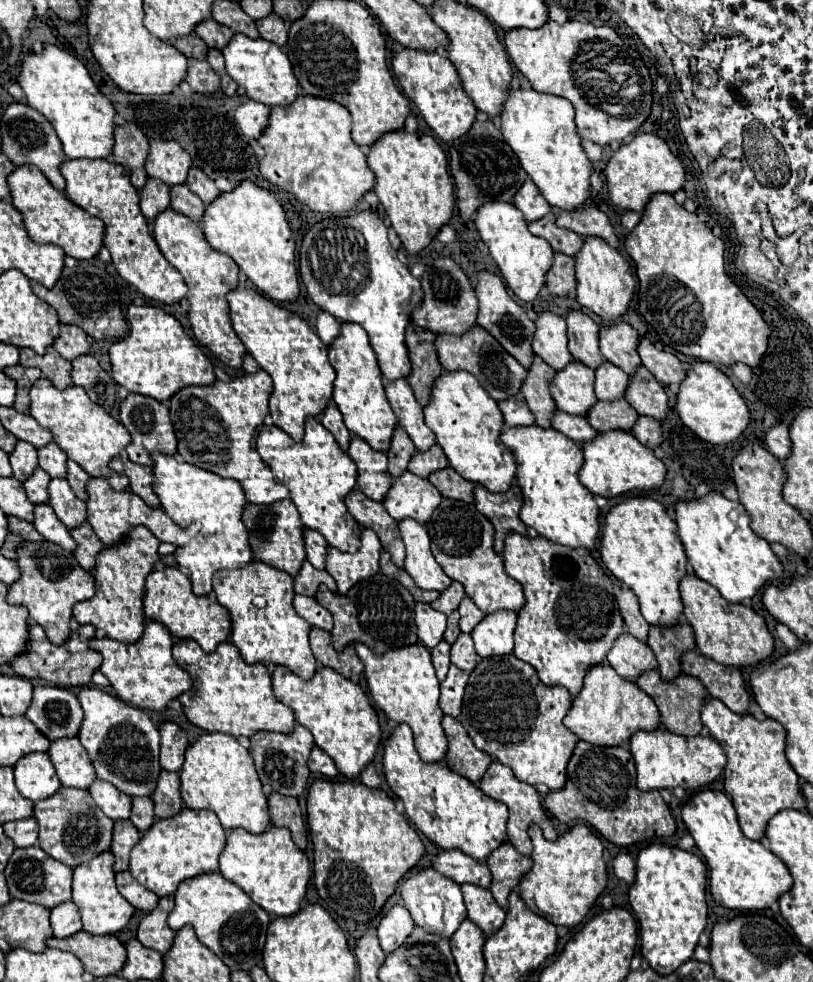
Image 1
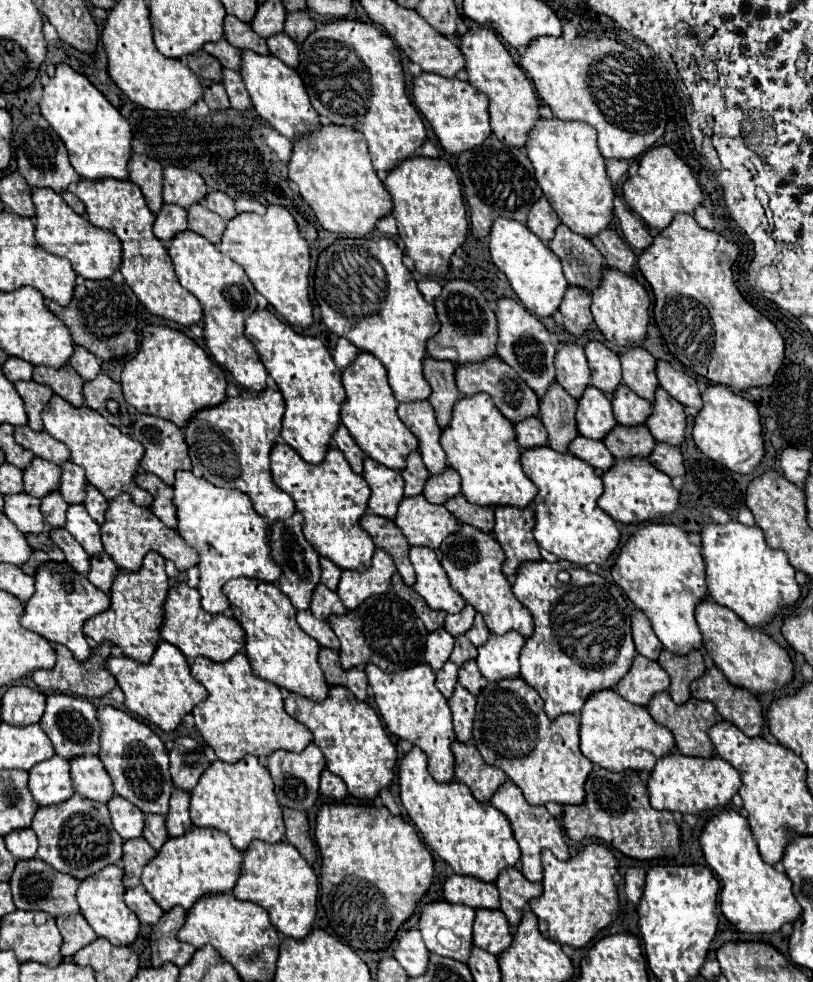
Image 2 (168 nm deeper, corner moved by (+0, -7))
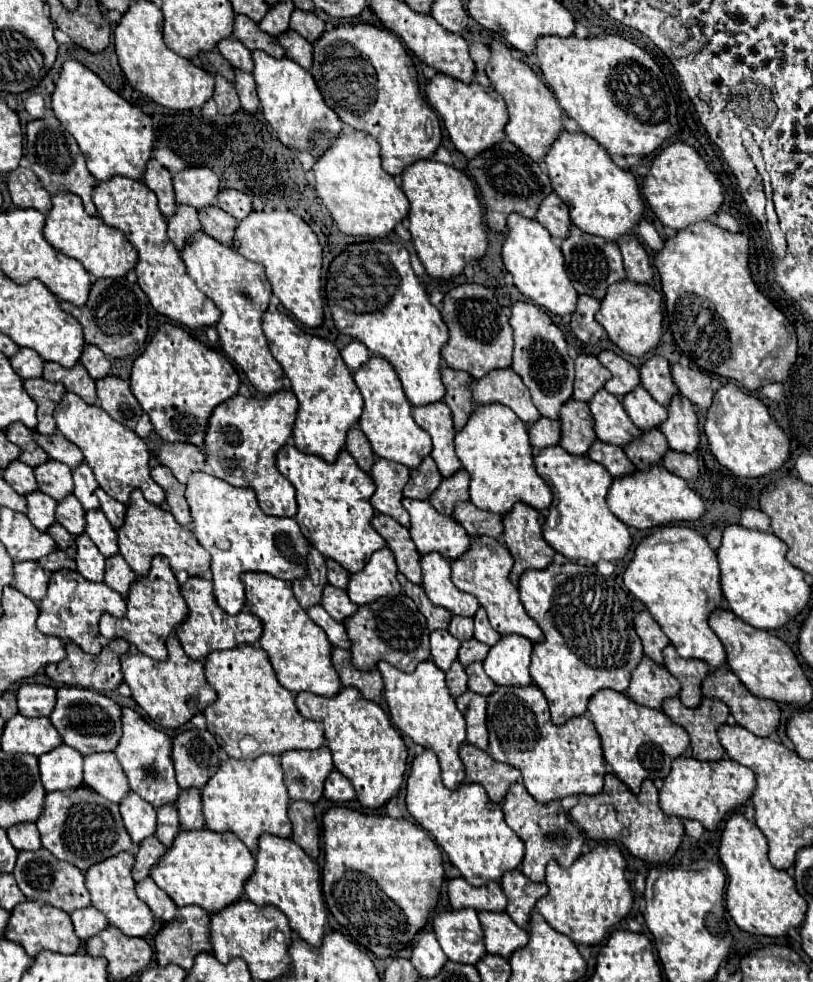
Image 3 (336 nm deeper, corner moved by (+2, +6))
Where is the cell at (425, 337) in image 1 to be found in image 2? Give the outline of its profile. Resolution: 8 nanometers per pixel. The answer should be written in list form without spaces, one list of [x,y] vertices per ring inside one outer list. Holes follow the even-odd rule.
[[[425,358],[425,380],[431,384],[431,396],[429,402],[435,408],[437,424],[441,428],[447,428],[451,422],[451,412],[455,402],[461,398],[457,396],[457,386],[455,386],[455,368],[449,362]]]

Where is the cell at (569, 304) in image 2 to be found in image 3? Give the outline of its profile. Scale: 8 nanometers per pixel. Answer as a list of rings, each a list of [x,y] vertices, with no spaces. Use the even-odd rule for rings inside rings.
[[[579,295],[577,309],[571,315],[571,329],[583,343],[595,343],[605,335],[605,329],[597,323],[595,313],[599,311],[599,301],[591,295]]]

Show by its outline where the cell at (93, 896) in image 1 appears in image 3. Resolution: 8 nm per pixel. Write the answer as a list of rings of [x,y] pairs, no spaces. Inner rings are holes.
[[[131,853],[113,855],[85,871],[85,887],[91,895],[91,905],[109,919],[109,925],[117,927],[127,937],[145,937],[153,927],[153,913],[135,895],[135,881],[131,879],[131,867],[133,867]]]

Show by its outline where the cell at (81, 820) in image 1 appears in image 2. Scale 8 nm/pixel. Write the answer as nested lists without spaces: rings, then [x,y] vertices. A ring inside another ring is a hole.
[[[79,794],[65,800],[63,804],[39,808],[31,828],[39,838],[37,856],[51,864],[55,870],[71,874],[79,880],[85,880],[87,876],[97,874],[105,866],[119,862],[123,856],[123,838],[115,832],[107,806],[87,800]]]

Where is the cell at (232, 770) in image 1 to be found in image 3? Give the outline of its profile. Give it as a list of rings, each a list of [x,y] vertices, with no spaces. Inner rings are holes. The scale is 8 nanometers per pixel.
[[[259,755],[257,759],[227,759],[221,761],[217,773],[201,789],[201,807],[205,827],[211,831],[235,833],[253,853],[261,833],[277,837],[291,835],[291,821],[287,817],[289,795],[283,783],[283,769],[273,755]]]

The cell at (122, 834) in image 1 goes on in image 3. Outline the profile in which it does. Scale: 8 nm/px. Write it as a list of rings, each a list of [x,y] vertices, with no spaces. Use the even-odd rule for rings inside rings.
[[[147,837],[139,843],[137,853],[135,853],[135,865],[131,869],[131,875],[135,881],[141,881],[149,875],[153,863],[157,863],[157,859],[167,851],[167,847],[157,839],[157,837]]]

